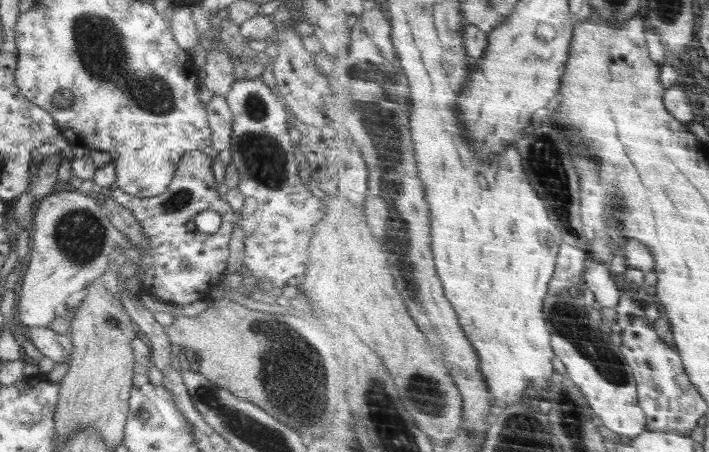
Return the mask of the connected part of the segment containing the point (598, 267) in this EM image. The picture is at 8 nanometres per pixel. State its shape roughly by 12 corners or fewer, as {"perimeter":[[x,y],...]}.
{"perimeter":[[591,259],[584,286],[617,308],[622,286],[607,263]]}

